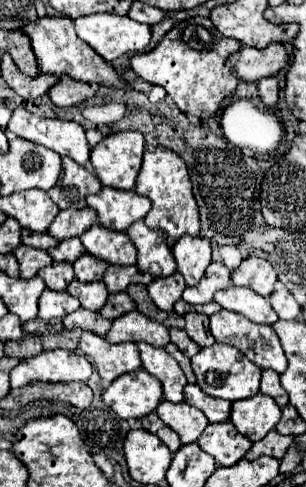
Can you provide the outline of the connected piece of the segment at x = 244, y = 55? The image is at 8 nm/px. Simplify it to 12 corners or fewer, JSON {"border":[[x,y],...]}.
{"border":[[282,44],[242,46],[226,64],[238,78],[258,82],[286,68]]}

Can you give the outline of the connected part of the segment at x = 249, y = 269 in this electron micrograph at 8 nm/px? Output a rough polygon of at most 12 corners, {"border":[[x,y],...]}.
{"border":[[248,256],[232,270],[234,286],[260,296],[274,292],[276,272],[268,260]]}

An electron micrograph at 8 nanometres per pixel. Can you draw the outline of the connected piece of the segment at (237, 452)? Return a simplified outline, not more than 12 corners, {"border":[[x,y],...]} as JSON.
{"border":[[230,420],[208,424],[196,442],[218,466],[236,464],[252,442]]}

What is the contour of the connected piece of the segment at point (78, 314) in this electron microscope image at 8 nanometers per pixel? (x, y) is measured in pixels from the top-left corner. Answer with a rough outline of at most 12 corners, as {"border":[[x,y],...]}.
{"border":[[86,308],[64,318],[66,330],[90,330],[104,336],[110,320]]}

